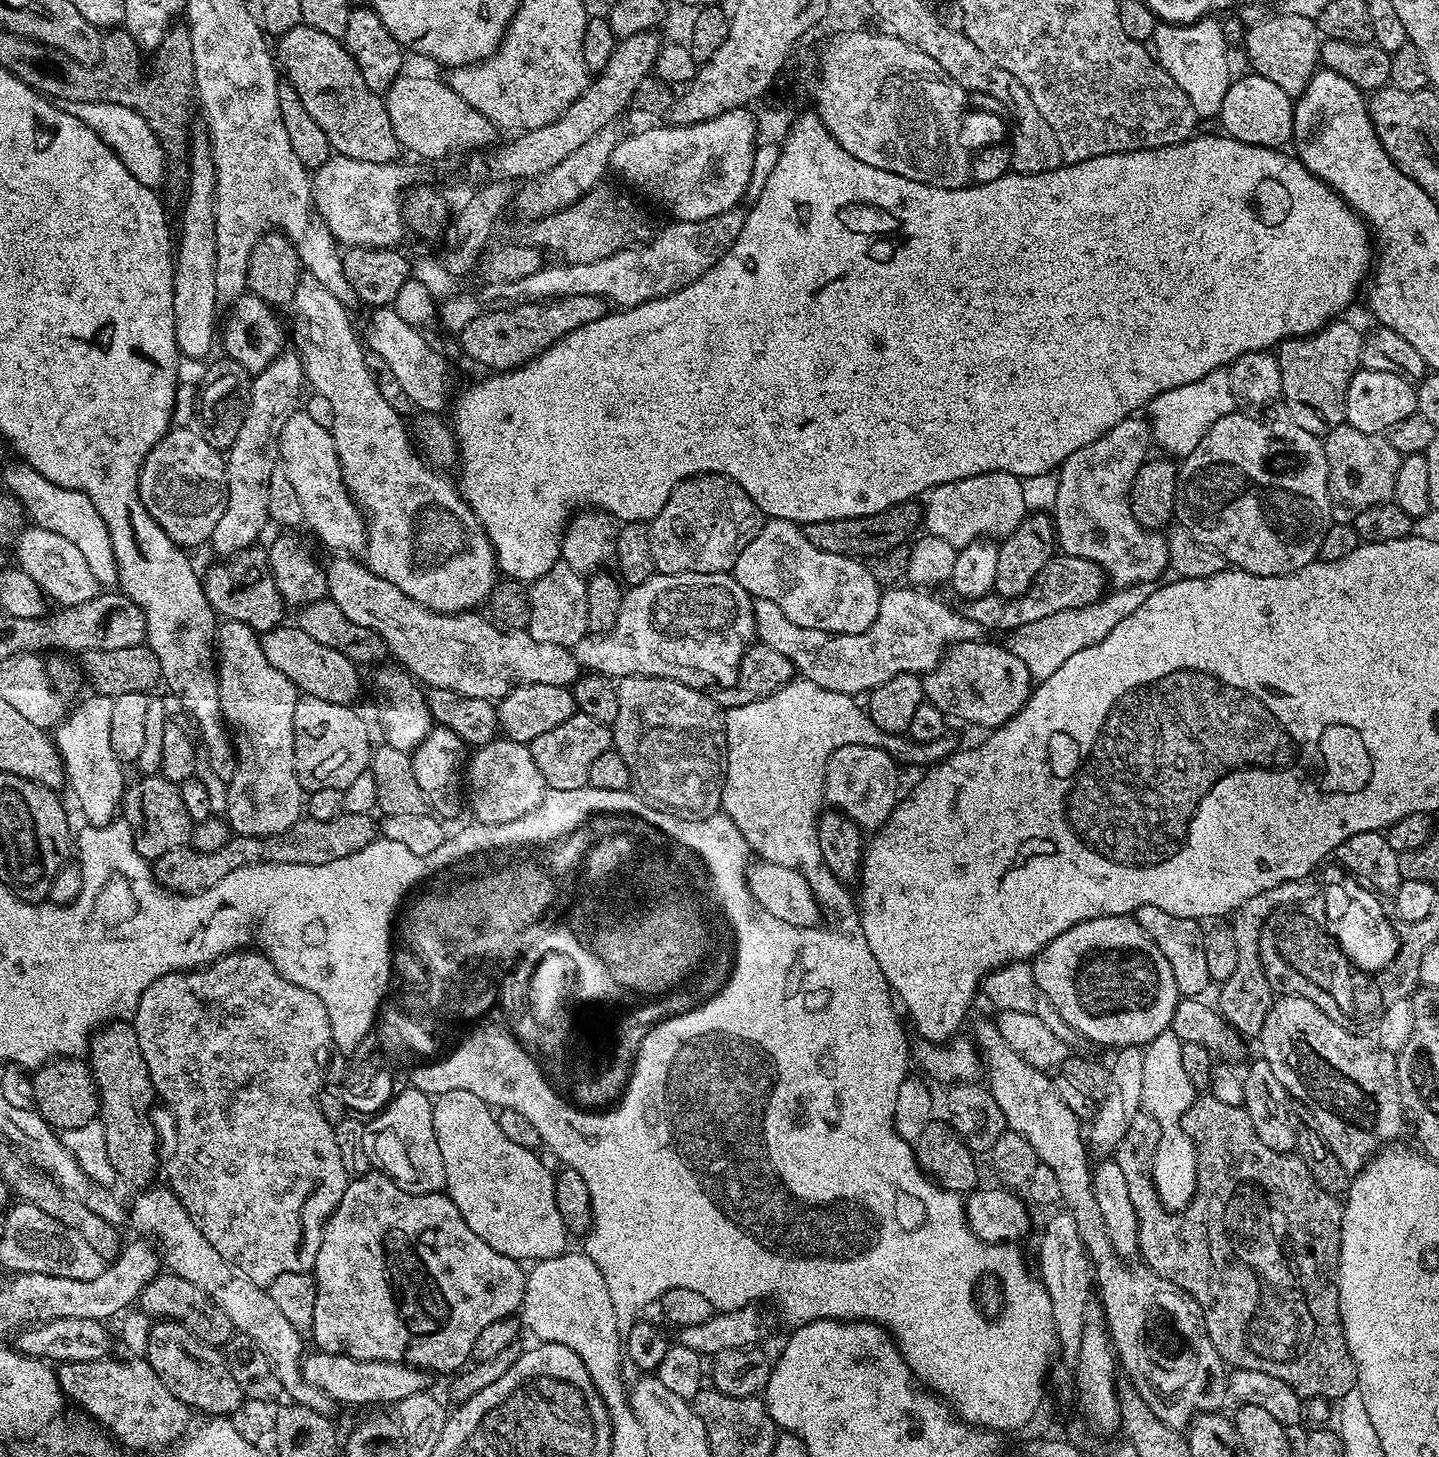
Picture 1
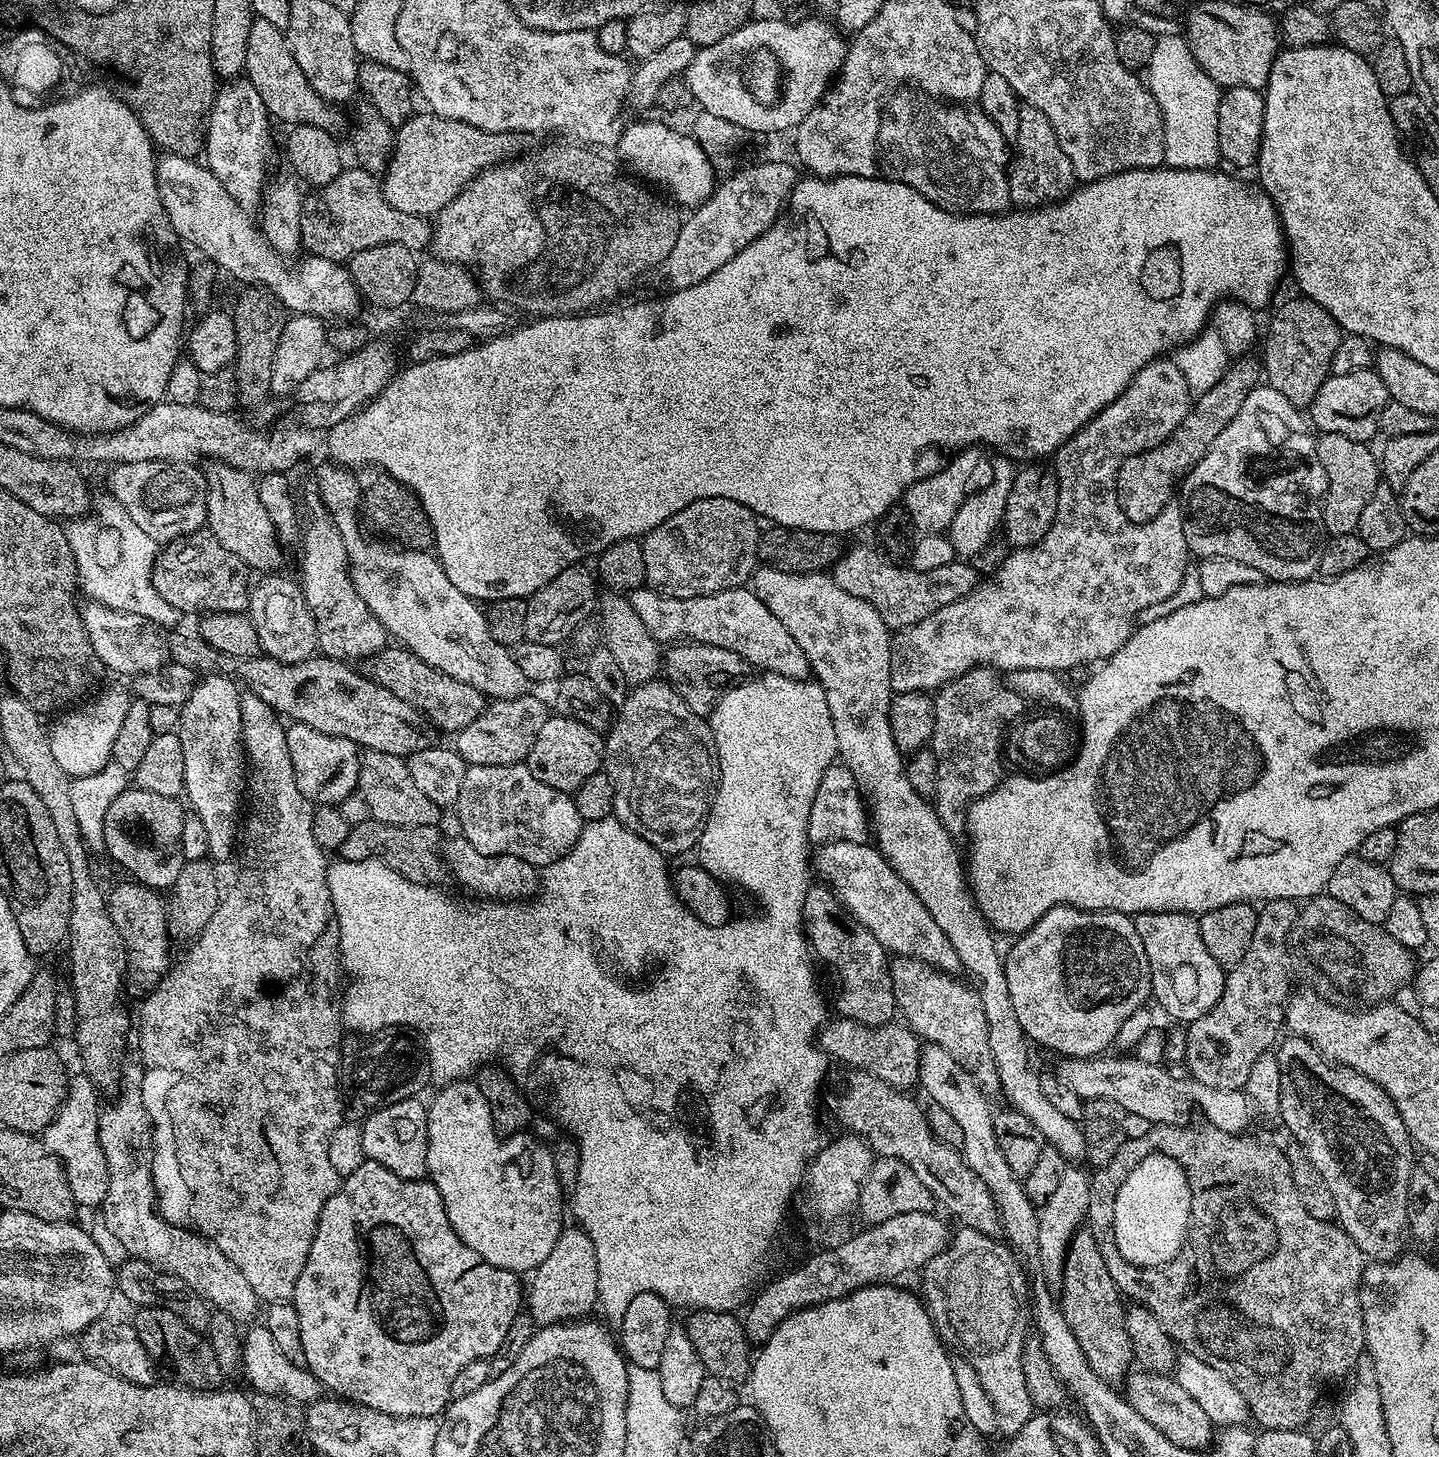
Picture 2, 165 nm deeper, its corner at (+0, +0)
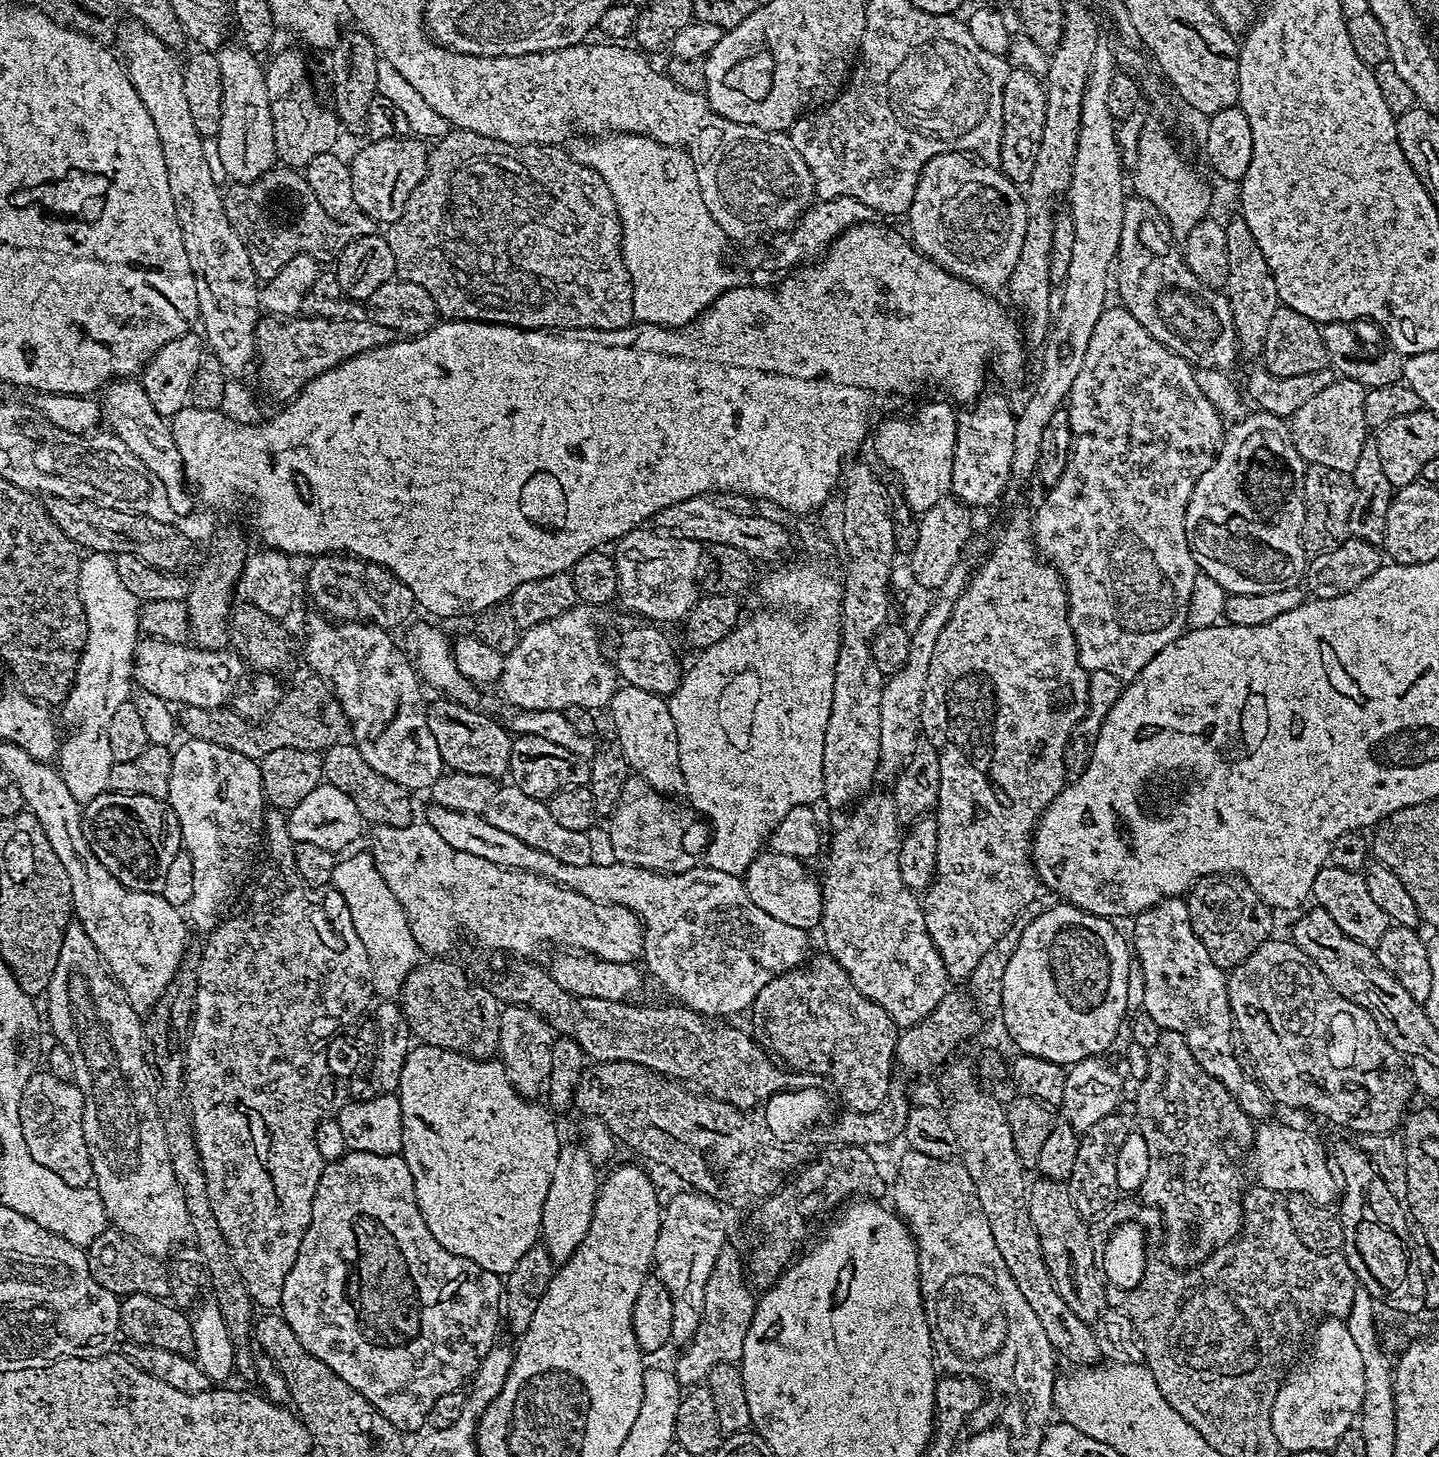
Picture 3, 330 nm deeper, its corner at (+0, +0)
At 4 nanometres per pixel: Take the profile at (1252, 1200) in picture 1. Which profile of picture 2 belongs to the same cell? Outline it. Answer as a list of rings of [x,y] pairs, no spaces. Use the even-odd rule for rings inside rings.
[[[1157,1124],[1149,1132],[1142,1134],[1142,1138],[1125,1139],[1124,1143],[1118,1146],[1113,1157],[1104,1166],[1097,1167],[1091,1173],[1089,1208],[1086,1217],[1087,1231],[1091,1232],[1092,1237],[1098,1242],[1098,1250],[1106,1262],[1106,1270],[1110,1270],[1110,1278],[1120,1280],[1120,1284],[1124,1284],[1124,1288],[1128,1288],[1128,1298],[1132,1298],[1136,1292],[1140,1292],[1140,1297],[1148,1296],[1144,1304],[1152,1300],[1152,1296],[1156,1296],[1156,1292],[1160,1292],[1160,1288],[1164,1288],[1164,1284],[1160,1284],[1160,1276],[1152,1276],[1152,1268],[1133,1267],[1120,1256],[1112,1229],[1114,1226],[1114,1204],[1118,1197],[1119,1187],[1126,1180],[1126,1176],[1148,1155],[1160,1153],[1176,1159],[1184,1168],[1185,1176],[1189,1182],[1189,1190],[1192,1195],[1192,1216],[1187,1240],[1181,1246],[1179,1254],[1168,1264],[1165,1264],[1168,1272],[1172,1272],[1172,1284],[1168,1284],[1168,1288],[1172,1288],[1172,1292],[1180,1292],[1180,1300],[1184,1300],[1184,1304],[1180,1304],[1180,1308],[1176,1308],[1176,1312],[1172,1312],[1172,1308],[1168,1308],[1168,1326],[1164,1330],[1183,1351],[1189,1352],[1201,1359],[1202,1362],[1206,1362],[1207,1366],[1213,1367],[1219,1374],[1225,1375],[1229,1382],[1234,1384],[1242,1394],[1251,1419],[1253,1421],[1256,1419],[1261,1424],[1259,1426],[1261,1429],[1290,1430],[1291,1428],[1300,1428],[1303,1425],[1304,1415],[1311,1408],[1312,1399],[1316,1396],[1316,1387],[1326,1383],[1327,1380],[1340,1380],[1347,1372],[1349,1375],[1365,1351],[1360,1289],[1364,1279],[1366,1257],[1363,1252],[1358,1250],[1358,1246],[1353,1240],[1346,1235],[1339,1223],[1310,1218],[1310,1214],[1306,1214],[1306,1206],[1302,1206],[1302,1202],[1298,1202],[1298,1190],[1294,1190],[1294,1178],[1290,1174],[1288,1157],[1281,1149],[1279,1152],[1278,1149],[1271,1148],[1268,1144],[1247,1140],[1247,1135],[1223,1132],[1211,1126],[1203,1126],[1204,1128],[1188,1127]]]

